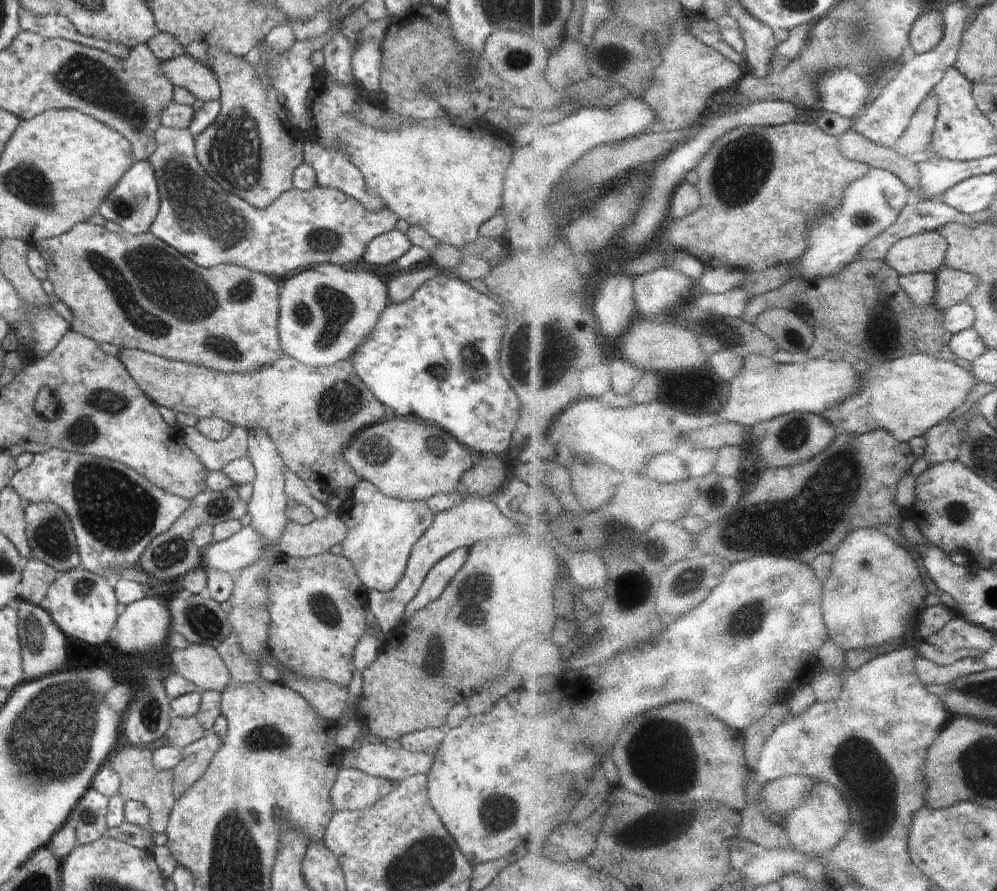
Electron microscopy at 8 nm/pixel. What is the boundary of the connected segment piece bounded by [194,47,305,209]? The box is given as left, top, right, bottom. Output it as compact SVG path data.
M207 47L207 55L221 88L221 109L216 120L194 136L196 158L224 190L256 208L266 208L293 187L294 169L303 163L305 138L288 122L284 107L278 103L280 92L261 82L248 56L237 57L214 47Z

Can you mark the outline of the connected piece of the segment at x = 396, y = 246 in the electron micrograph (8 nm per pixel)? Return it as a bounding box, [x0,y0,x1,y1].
[362,229,411,266]

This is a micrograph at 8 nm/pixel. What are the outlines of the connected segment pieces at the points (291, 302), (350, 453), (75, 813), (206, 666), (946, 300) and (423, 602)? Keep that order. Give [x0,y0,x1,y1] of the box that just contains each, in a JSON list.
[[279,264,389,367],[343,417,473,501],[68,787,109,846],[170,645,232,693],[934,266,981,312],[404,548,469,620]]

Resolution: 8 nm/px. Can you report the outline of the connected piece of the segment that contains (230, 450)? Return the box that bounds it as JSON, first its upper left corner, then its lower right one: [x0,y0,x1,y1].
[182,426,249,471]

